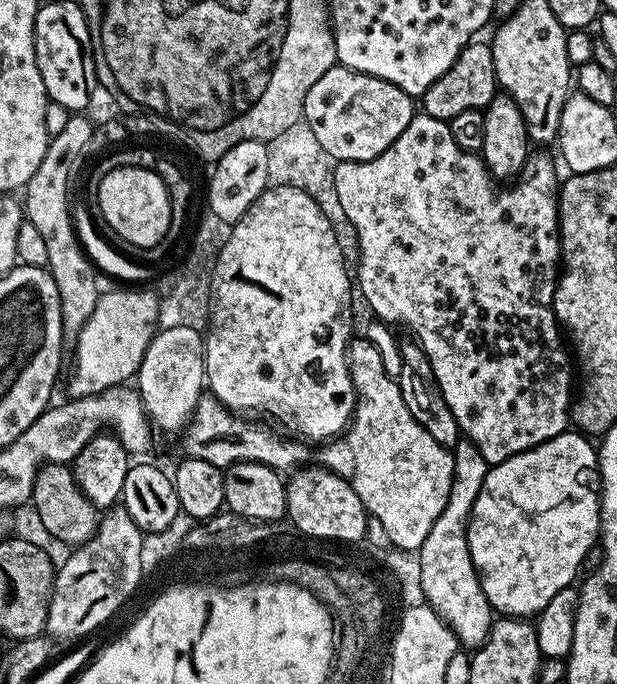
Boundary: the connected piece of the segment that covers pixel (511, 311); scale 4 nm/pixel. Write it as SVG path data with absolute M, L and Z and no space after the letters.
M416 114L406 126L406 130L402 130L400 137L381 156L375 156L373 160L339 161L334 170L334 186L338 190L338 199L342 201L342 210L346 210L346 218L350 218L358 234L360 270L357 273L355 271L354 276L358 281L359 295L368 304L368 312L376 315L373 317L377 321L389 326L401 324L413 332L409 333L430 358L430 366L434 366L434 378L438 378L442 398L446 398L446 406L450 406L450 414L454 414L463 439L474 442L474 446L482 450L482 458L486 458L486 462L491 466L501 464L514 454L530 450L558 434L569 431L570 405L574 399L573 365L566 348L564 353L564 348L560 345L562 332L558 327L556 311L552 308L562 257L558 179L556 180L556 168L552 165L551 158L533 155L525 162L524 169L515 182L498 186L497 181L488 173L483 159L475 152L462 150L462 146L454 142L454 134L450 134L448 121Z

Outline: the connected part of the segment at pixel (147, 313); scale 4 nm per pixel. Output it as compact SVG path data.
M120 286L117 292L105 291L94 306L94 312L82 326L80 333L76 335L74 347L76 353L72 356L72 373L68 376L69 397L97 396L107 388L119 388L125 382L137 375L140 371L140 363L150 346L152 337L158 331L160 322L160 296L152 292L139 292L136 286Z

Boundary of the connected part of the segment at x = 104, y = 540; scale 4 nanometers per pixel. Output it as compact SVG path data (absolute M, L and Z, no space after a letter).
M115 505L101 517L90 539L73 547L55 569L48 599L47 635L56 640L76 640L113 616L144 578L140 559L144 535L123 505Z

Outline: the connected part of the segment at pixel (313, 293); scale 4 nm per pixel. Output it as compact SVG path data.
M281 184L265 188L264 193L250 206L250 210L246 210L242 219L231 225L226 242L218 254L218 262L212 271L212 295L208 302L208 322L204 336L204 379L207 391L217 396L232 412L241 414L269 412L270 415L277 416L282 423L297 428L301 432L299 435L305 441L327 442L341 435L347 429L352 419L352 411L356 408L356 391L348 369L348 345L354 339L354 333L352 333L354 280L350 270L348 274L347 267L349 268L349 265L338 246L338 238L334 238L334 226L330 226L330 218L322 214L318 202L314 202L310 194L294 186Z

